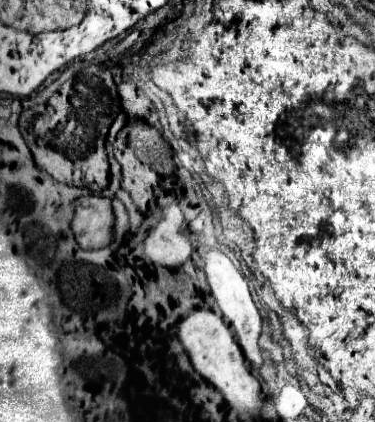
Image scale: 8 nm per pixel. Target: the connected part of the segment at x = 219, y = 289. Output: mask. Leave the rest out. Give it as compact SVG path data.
M208 251L206 257L206 275L208 275L208 283L210 283L210 291L212 297L216 301L216 305L220 307L224 319L232 325L234 333L236 333L236 341L242 347L242 353L246 357L246 361L250 361L250 365L254 369L258 369L262 365L262 351L258 347L258 337L260 337L260 329L262 329L262 319L260 313L250 297L250 289L248 283L244 279L244 275L232 265L232 261L222 253L222 251Z

